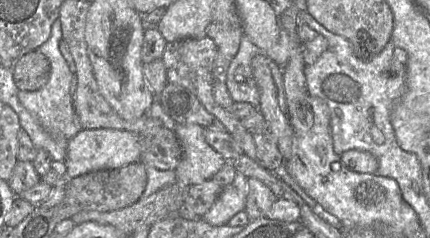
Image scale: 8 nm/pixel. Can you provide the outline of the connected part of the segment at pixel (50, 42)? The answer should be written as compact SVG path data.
M59 18L52 25L49 39L37 50L43 53L50 62L50 77L48 82L36 91L18 92L20 103L38 121L42 128L50 135L60 140L69 140L83 129L78 115L75 112L70 94L71 71L69 65L60 52L59 44L63 38L62 25Z

